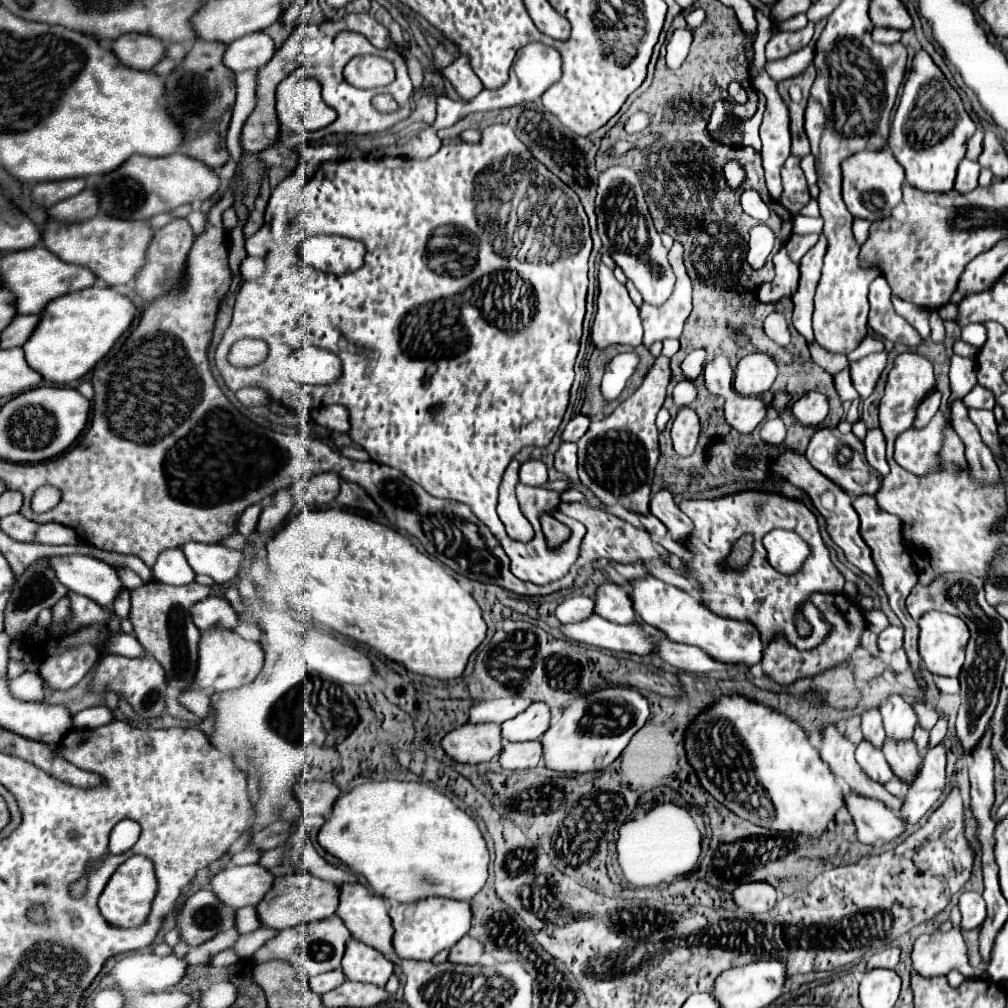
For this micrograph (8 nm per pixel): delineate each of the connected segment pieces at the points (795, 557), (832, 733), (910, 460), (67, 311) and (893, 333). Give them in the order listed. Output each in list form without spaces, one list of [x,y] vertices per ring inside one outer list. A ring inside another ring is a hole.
[[[775,529],[764,536],[764,548],[768,550],[770,564],[782,574],[794,574],[802,568],[811,550],[795,532]]]
[[[828,724],[822,734],[820,734],[820,740],[822,740],[822,748],[820,748],[820,756],[822,760],[830,766],[832,774],[840,780],[840,784],[844,788],[850,788],[850,790],[856,790],[860,792],[862,796],[870,796],[870,798],[878,798],[882,800],[888,808],[892,810],[900,810],[900,802],[896,796],[892,796],[890,792],[884,790],[882,784],[870,780],[864,770],[860,770],[856,758],[854,758],[854,744],[836,730],[836,724]]]
[[[938,410],[926,430],[906,430],[896,440],[894,460],[916,476],[928,476],[930,472],[936,472],[942,464],[940,450],[943,430],[948,425],[947,418]]]
[[[84,288],[52,300],[32,338],[24,344],[26,362],[52,384],[70,384],[90,372],[130,328],[136,306],[112,288]]]
[[[878,276],[870,284],[868,302],[870,302],[868,326],[876,334],[880,334],[882,338],[886,338],[890,342],[902,342],[912,348],[920,344],[918,332],[902,316],[898,316],[894,312],[894,306],[890,302],[890,286],[882,276]]]

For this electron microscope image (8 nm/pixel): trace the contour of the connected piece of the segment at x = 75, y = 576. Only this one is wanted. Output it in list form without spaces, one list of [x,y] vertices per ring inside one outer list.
[[[68,554],[68,556],[52,556],[48,558],[50,570],[54,570],[56,578],[72,592],[92,598],[100,606],[110,608],[116,594],[122,590],[122,582],[116,570],[92,556]]]

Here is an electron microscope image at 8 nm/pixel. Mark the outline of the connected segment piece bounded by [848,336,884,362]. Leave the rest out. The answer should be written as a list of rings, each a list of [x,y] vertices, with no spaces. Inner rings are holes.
[[[866,336],[866,338],[862,340],[862,344],[860,344],[854,352],[850,352],[850,354],[848,354],[848,360],[850,360],[850,362],[856,362],[856,360],[860,360],[860,358],[868,356],[868,354],[882,352],[882,350],[884,350],[884,344],[882,344],[880,340],[872,338],[872,336]]]

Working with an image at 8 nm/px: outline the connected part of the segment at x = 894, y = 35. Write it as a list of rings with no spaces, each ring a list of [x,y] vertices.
[[[874,28],[872,36],[876,38],[876,42],[900,42],[902,32],[898,32],[894,28]]]

